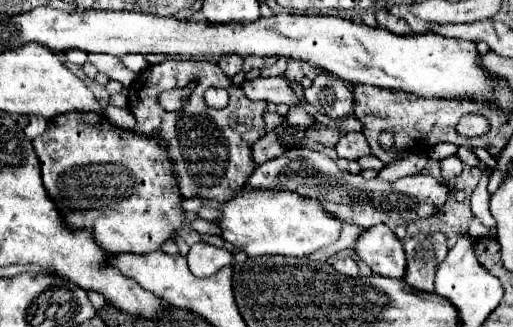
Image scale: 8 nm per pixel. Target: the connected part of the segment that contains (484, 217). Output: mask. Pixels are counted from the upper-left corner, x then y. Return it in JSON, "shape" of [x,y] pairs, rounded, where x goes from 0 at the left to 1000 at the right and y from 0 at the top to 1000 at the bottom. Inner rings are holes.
{"shape":[[[936,489],[936,502],[932,502],[932,514],[936,514],[936,526],[940,526],[940,544],[936,544],[928,581],[920,587],[920,654],[924,654],[940,685],[963,691],[967,679],[963,679],[959,654],[951,648],[951,612],[955,612],[955,593],[951,593],[951,581],[947,581],[951,550],[955,550],[955,532],[959,532],[959,514],[955,514],[951,502],[943,502],[940,489]]]}

